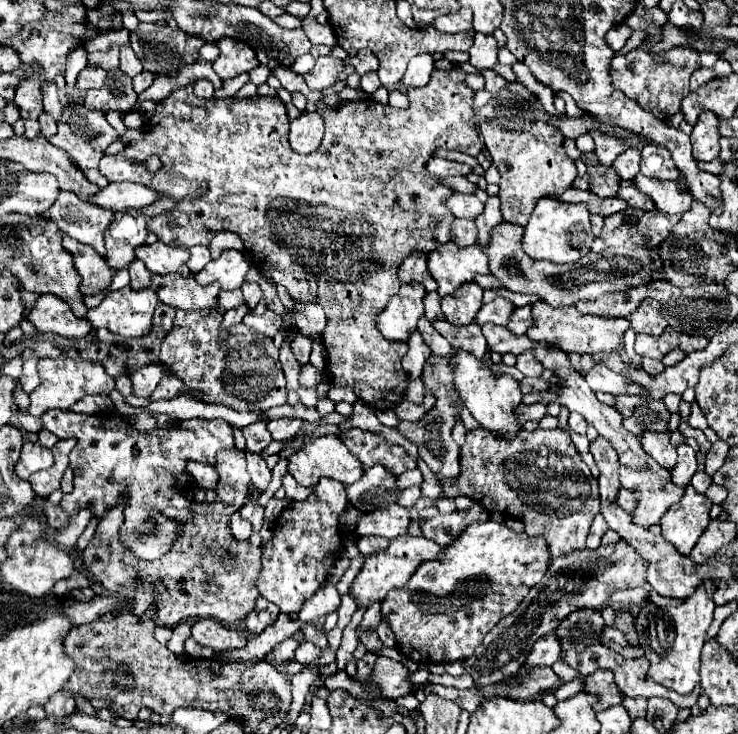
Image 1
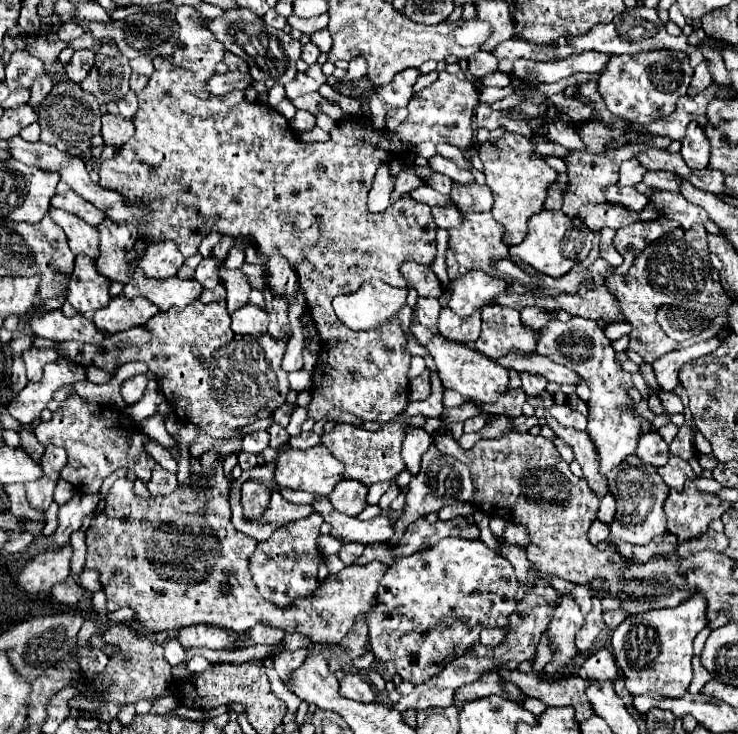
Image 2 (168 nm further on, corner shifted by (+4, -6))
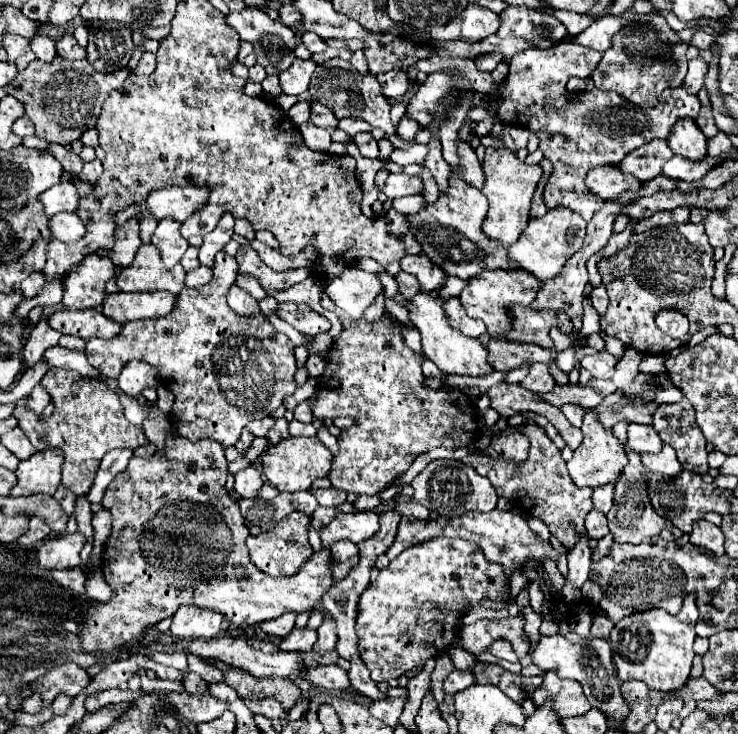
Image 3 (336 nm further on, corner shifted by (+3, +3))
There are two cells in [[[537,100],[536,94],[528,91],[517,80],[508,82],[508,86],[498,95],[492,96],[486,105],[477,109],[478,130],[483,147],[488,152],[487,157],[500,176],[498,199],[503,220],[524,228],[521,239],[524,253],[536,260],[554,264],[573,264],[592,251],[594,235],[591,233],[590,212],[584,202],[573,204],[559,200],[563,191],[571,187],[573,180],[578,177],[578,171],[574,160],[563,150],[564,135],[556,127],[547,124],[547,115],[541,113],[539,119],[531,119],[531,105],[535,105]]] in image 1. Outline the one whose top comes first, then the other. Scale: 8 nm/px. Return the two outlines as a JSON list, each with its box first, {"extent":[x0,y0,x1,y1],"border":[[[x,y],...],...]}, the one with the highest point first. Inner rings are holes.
[{"extent":[476,80,578,228],"border":[[[514,80],[514,82],[508,82],[508,86],[498,95],[492,96],[481,109],[477,109],[476,114],[483,147],[488,152],[487,157],[496,167],[500,176],[498,199],[500,199],[503,220],[507,223],[520,225],[522,228],[527,225],[539,199],[559,200],[563,191],[571,187],[573,180],[578,177],[574,160],[570,159],[563,150],[564,135],[561,134],[561,131],[547,124],[545,113],[541,113],[539,119],[535,119],[535,121],[531,119],[531,105],[535,105],[537,100],[536,94],[531,93],[525,86]]]},{"extent":[521,198,594,264],"border":[[[543,198],[537,201],[521,239],[522,250],[529,258],[554,264],[573,264],[591,250],[594,235],[587,204]]]}]

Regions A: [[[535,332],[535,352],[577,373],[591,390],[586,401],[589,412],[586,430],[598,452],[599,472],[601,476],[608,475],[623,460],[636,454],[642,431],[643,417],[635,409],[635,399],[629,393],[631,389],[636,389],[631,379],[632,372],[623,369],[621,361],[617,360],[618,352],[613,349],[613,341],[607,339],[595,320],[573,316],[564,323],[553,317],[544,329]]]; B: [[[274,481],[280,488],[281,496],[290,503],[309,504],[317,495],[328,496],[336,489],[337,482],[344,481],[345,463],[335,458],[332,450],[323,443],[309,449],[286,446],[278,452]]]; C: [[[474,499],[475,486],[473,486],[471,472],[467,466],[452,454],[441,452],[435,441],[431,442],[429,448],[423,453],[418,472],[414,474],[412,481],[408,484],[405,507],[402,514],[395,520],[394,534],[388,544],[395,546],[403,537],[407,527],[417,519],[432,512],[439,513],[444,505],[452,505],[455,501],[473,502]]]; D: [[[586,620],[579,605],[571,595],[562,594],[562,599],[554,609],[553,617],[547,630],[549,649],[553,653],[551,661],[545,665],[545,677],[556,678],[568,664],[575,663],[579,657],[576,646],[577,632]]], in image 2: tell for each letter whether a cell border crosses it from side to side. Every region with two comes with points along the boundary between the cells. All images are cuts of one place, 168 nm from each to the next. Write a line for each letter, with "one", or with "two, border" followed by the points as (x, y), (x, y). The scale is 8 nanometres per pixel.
A: one
B: two, border (280, 489), (287, 487), (293, 490), (313, 492), (316, 495)
C: one
D: one

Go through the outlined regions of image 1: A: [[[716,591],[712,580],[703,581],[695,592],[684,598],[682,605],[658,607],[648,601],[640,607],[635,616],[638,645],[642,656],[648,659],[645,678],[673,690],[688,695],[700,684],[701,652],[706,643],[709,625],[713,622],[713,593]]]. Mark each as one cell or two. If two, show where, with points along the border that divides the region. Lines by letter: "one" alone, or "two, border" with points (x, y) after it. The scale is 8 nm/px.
A: one

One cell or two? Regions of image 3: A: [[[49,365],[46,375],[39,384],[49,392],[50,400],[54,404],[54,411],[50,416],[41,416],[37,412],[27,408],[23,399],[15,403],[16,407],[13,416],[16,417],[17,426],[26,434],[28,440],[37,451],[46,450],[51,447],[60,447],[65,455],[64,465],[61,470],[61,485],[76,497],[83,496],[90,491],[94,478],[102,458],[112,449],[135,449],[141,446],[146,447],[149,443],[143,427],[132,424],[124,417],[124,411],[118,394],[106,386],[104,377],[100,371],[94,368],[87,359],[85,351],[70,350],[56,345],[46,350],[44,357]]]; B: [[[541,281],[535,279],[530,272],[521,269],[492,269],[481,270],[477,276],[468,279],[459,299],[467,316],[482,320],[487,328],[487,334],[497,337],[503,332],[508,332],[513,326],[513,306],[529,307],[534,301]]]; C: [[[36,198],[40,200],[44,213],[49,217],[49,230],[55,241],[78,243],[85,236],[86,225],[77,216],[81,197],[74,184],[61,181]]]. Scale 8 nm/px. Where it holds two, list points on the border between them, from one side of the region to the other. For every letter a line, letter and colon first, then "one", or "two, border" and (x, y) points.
A: two, border (49, 367), (63, 366), (71, 368), (83, 378), (102, 381)
B: one
C: two, border (76, 213), (65, 210), (49, 217)

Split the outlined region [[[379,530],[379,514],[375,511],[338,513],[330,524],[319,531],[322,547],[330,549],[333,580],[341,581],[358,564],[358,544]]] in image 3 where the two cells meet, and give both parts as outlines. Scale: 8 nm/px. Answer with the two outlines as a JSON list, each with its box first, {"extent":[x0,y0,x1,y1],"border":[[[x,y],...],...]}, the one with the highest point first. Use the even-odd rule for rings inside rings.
[{"extent":[319,511,379,549],"border":[[[375,511],[338,513],[330,524],[319,531],[322,547],[329,549],[334,543],[348,540],[358,545],[370,539],[379,530],[379,514]]]},{"extent":[330,540,358,581],"border":[[[348,540],[334,543],[330,548],[332,557],[333,580],[341,581],[355,564],[358,564],[358,545]]]}]

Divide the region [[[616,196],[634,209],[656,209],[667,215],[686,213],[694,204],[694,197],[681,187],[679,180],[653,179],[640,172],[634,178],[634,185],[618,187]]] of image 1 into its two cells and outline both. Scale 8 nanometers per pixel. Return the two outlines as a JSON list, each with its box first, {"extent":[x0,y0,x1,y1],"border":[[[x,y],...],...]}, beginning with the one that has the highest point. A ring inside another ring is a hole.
[{"extent":[634,172,694,215],"border":[[[639,172],[634,187],[653,201],[656,211],[667,215],[686,213],[694,204],[694,197],[681,187],[679,180],[653,179]]]},{"extent":[618,185,654,211],"border":[[[623,185],[618,187],[618,199],[626,202],[626,206],[634,209],[642,209],[643,211],[652,211],[654,208],[653,201],[643,192],[638,191],[634,185]]]}]

